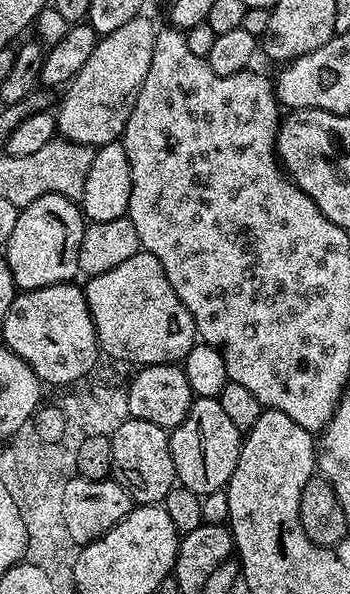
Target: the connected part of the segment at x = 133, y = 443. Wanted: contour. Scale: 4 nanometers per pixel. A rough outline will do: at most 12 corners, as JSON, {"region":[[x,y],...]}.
{"region":[[127,418],[110,435],[112,477],[138,505],[176,486],[165,427]]}

